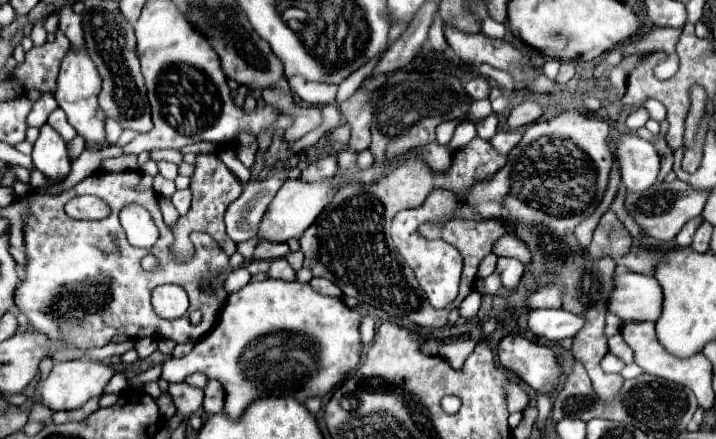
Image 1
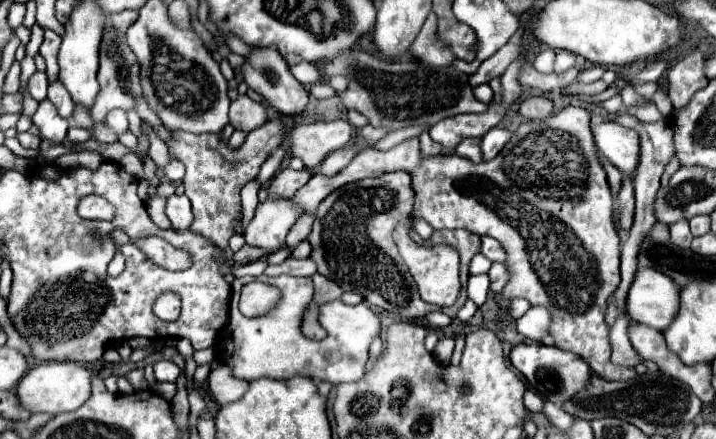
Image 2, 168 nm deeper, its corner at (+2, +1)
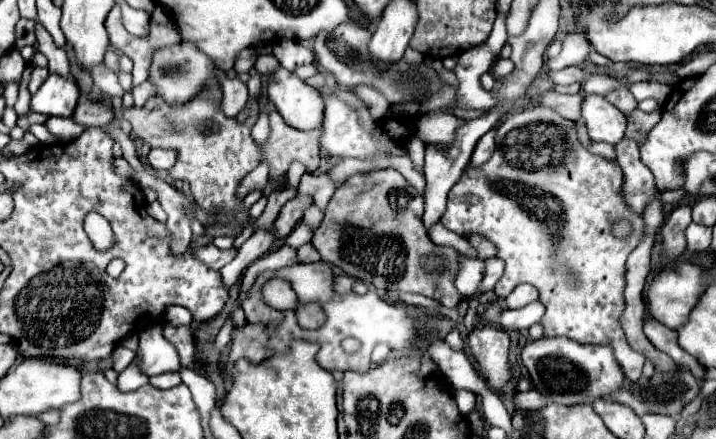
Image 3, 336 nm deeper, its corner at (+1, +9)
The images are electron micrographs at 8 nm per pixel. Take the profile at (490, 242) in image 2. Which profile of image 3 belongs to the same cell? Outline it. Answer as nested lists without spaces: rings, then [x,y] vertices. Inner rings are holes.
[[[470,235],[468,241],[476,249],[476,253],[478,253],[480,259],[490,259],[490,257],[496,255],[496,247],[486,237],[482,237],[482,235]]]

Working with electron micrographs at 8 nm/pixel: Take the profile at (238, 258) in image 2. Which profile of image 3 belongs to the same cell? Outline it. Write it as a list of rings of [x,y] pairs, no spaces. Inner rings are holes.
[[[210,243],[210,245],[204,245],[204,247],[192,249],[192,255],[194,255],[198,261],[202,261],[206,267],[218,271],[218,269],[222,269],[226,263],[230,263],[230,261],[236,257],[236,249],[232,247],[232,249],[222,251],[222,249],[218,249],[218,247],[214,247],[214,245]]]

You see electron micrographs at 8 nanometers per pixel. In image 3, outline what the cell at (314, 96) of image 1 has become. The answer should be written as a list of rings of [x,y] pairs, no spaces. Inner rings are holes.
[[[292,39],[276,43],[272,53],[280,61],[280,65],[288,71],[294,71],[298,65],[306,65],[314,61],[314,53],[300,41],[292,41]]]

